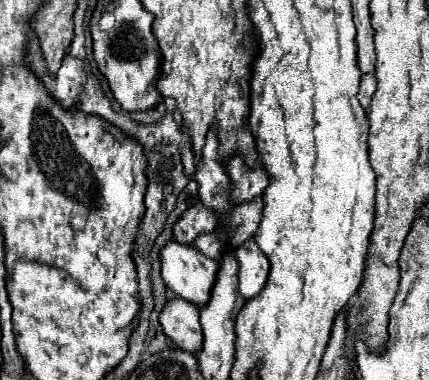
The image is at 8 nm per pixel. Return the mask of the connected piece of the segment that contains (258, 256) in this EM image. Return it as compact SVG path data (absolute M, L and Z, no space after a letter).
M247 239L235 249L235 259L239 261L239 293L245 299L251 299L263 289L267 281L269 261L253 239Z

